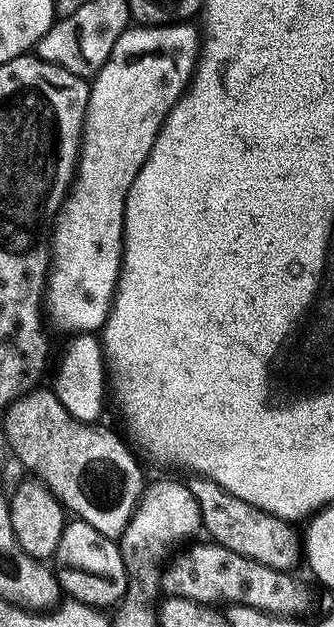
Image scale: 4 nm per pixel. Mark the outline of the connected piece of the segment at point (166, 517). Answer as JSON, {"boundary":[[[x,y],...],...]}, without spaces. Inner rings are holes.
{"boundary":[[[173,479],[148,482],[140,494],[140,500],[132,512],[119,538],[123,564],[128,572],[151,567],[163,558],[169,543],[179,541],[201,529],[201,512],[194,492]]]}

